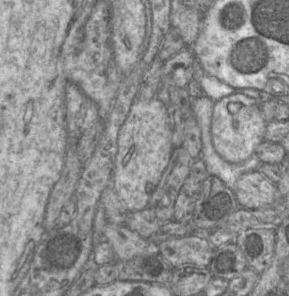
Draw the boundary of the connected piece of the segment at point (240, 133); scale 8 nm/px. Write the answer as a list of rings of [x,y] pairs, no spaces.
[[[241,93],[223,97],[215,102],[212,115],[211,134],[215,151],[229,163],[247,160],[264,141],[266,123],[258,100]]]

